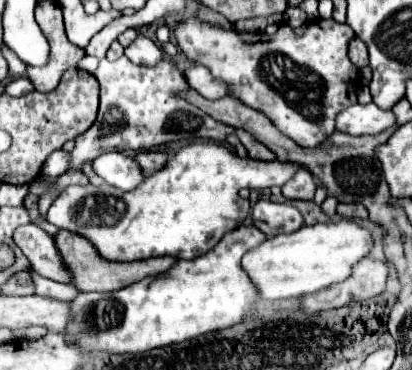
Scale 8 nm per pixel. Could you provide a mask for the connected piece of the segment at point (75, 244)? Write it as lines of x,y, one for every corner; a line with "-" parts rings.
59,231
53,235
53,241
57,245
57,251
63,259
65,269
71,273
73,281
71,285
75,285
79,291
117,291
123,289
135,281
141,281
143,277
157,277
161,273
165,273
175,259
173,257
157,257
157,259
141,259
141,261
133,261
133,263
113,263
113,261
105,261
101,257
97,257
97,251
93,249
93,245
85,243
85,239
77,233
69,233
69,231

